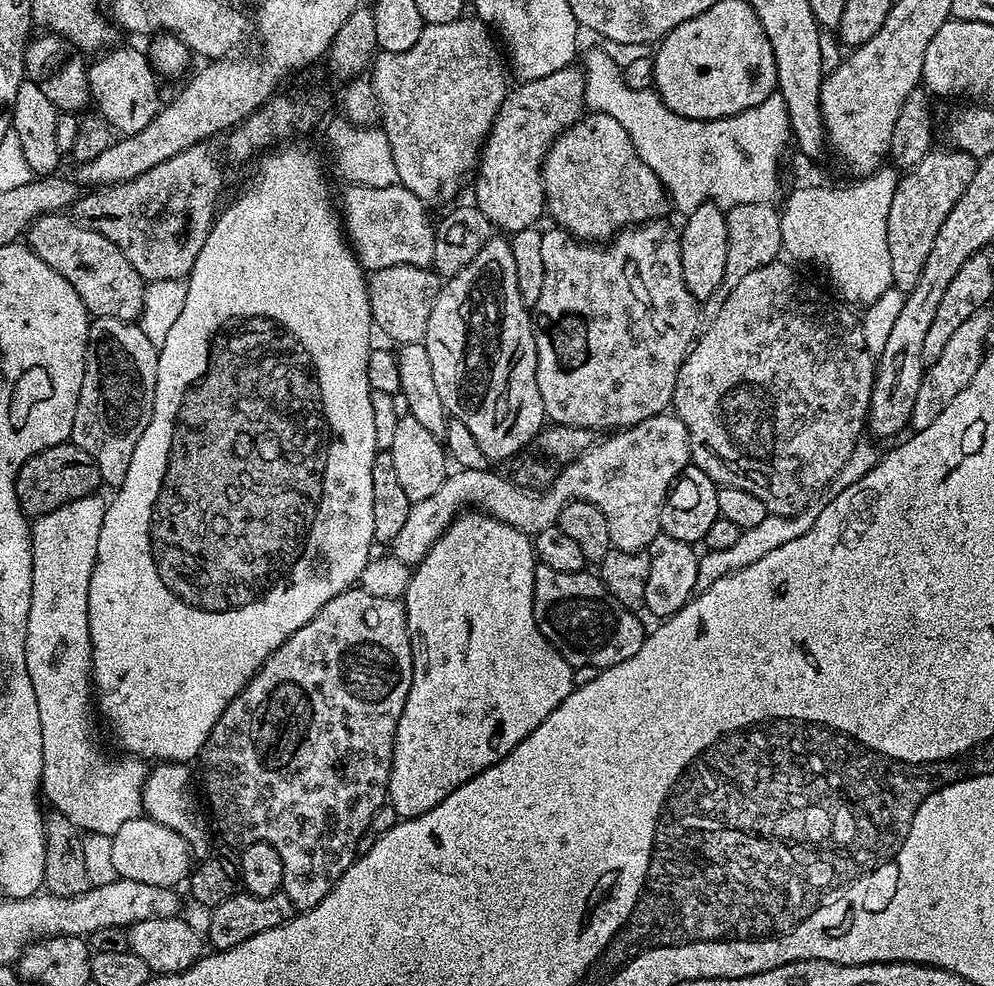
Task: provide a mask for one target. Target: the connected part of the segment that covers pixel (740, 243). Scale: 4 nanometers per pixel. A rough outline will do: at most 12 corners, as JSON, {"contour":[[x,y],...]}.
{"contour":[[742,202],[726,212],[726,271],[703,301],[714,319],[730,290],[781,255],[780,212]]}

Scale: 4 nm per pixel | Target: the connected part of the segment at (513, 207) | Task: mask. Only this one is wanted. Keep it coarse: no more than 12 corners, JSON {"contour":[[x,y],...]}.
{"contour":[[569,66],[517,83],[478,152],[493,229],[537,227],[544,155],[585,111]]}

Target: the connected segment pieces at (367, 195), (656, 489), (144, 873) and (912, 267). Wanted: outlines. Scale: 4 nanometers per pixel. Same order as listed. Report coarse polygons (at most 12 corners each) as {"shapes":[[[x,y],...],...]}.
{"shapes":[[[348,184],[344,235],[369,273],[432,268],[425,201]],[[657,416],[597,439],[554,488],[606,514],[612,547],[648,549],[689,467],[688,431]],[[141,814],[112,835],[122,880],[176,888],[194,856]],[[928,152],[897,179],[886,242],[892,287],[918,286],[975,156]]]}

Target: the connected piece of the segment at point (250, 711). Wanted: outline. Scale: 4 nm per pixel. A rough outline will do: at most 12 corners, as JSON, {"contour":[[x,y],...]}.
{"contour":[[403,603],[294,630],[198,757],[215,831],[316,908],[386,803]]}

